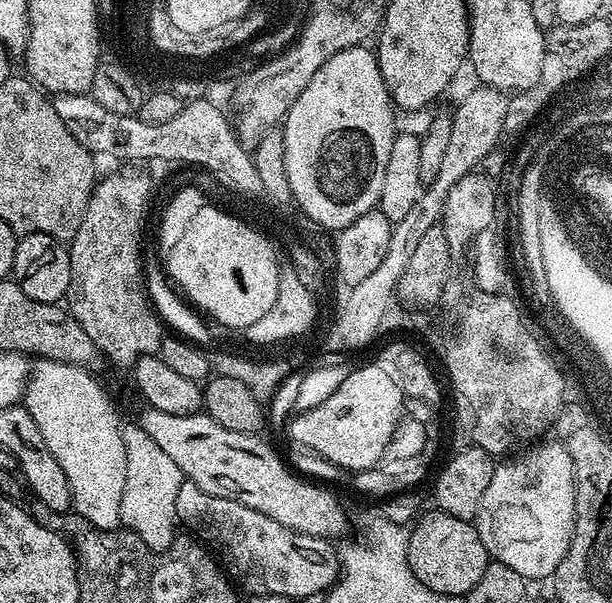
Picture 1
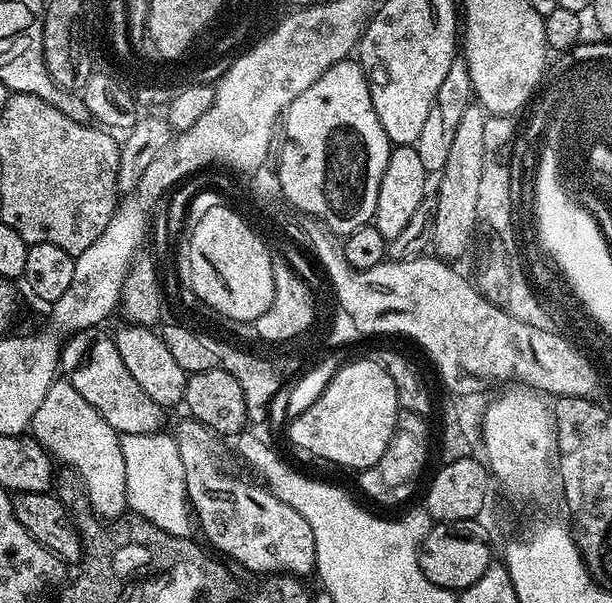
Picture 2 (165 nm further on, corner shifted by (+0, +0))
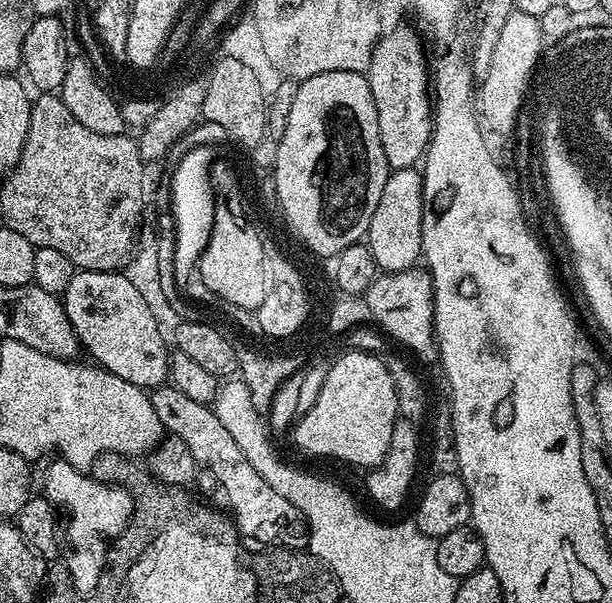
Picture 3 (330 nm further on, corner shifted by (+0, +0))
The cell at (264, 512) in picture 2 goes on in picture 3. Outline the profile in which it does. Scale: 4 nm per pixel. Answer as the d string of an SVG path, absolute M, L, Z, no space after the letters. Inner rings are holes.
M171 386L151 389L150 395L164 429L181 439L189 447L195 463L201 469L204 467L220 483L232 507L230 515L241 537L248 539L249 536L260 546L283 546L288 550L300 550L307 545L304 543L310 535L308 521L294 505L282 498L282 494L269 486L254 466L250 466L250 458L242 454L238 442L234 442L234 434L226 430L215 410L202 402L193 402L187 394L182 394L182 390Z

